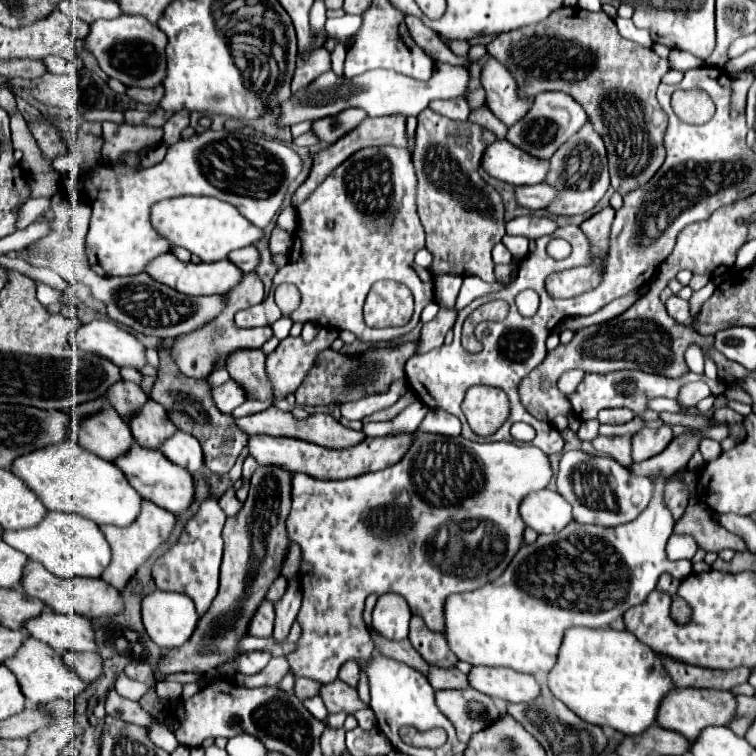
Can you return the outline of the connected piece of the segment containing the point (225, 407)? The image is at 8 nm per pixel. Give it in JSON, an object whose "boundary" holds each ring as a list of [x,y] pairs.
{"boundary":[[[230,378],[226,384],[222,384],[222,386],[212,390],[212,398],[214,398],[214,402],[216,402],[220,412],[232,414],[232,410],[246,400],[246,392],[244,392],[244,388],[240,384],[236,384]]]}

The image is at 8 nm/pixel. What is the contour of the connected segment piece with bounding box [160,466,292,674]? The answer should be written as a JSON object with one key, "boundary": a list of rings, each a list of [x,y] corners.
{"boundary":[[[260,466],[254,472],[254,476],[250,480],[248,500],[244,502],[242,510],[236,516],[226,520],[226,526],[224,526],[224,558],[222,558],[222,568],[220,568],[220,592],[214,598],[210,610],[198,620],[192,638],[188,642],[184,642],[184,646],[164,650],[164,662],[160,662],[160,670],[164,670],[164,674],[174,674],[174,672],[204,674],[204,672],[220,666],[222,662],[226,662],[228,658],[232,658],[236,654],[238,640],[246,634],[248,622],[252,620],[256,608],[264,600],[268,586],[280,574],[280,566],[282,566],[284,556],[288,552],[286,518],[290,514],[290,490],[292,490],[290,478],[292,478],[290,472],[276,468],[276,466]]]}

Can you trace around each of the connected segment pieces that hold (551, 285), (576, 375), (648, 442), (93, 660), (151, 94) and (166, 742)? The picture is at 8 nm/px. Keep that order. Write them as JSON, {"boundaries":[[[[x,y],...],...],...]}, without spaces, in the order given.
{"boundaries":[[[[582,266],[582,268],[572,268],[568,272],[558,272],[552,274],[546,280],[546,288],[554,298],[572,298],[582,292],[588,292],[600,284],[600,266]]],[[[568,370],[568,372],[564,372],[564,374],[560,376],[560,380],[558,380],[558,390],[560,390],[562,394],[570,394],[570,392],[576,390],[576,386],[580,384],[580,380],[582,380],[582,372],[578,372],[578,370]]],[[[660,426],[656,430],[652,428],[642,428],[632,442],[632,458],[634,462],[644,462],[656,454],[660,454],[670,442],[672,442],[674,434],[670,426]]],[[[68,650],[68,652],[62,652],[62,658],[70,668],[74,668],[78,672],[78,676],[84,682],[94,682],[100,676],[100,658],[98,658],[98,654],[92,654],[92,652],[80,654],[80,652]]],[[[154,86],[152,90],[140,90],[140,88],[126,88],[126,94],[136,100],[136,102],[144,102],[144,104],[158,104],[160,98],[164,96],[164,88],[162,86]]],[[[154,720],[152,726],[148,728],[148,736],[152,738],[152,742],[156,746],[160,746],[166,752],[174,752],[176,746],[178,746],[178,742],[176,742],[174,734],[168,730],[168,726],[162,724],[162,722],[158,722],[158,720]]]]}

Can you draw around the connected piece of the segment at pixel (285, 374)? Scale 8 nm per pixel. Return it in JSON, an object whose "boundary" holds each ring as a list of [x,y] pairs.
{"boundary":[[[320,328],[314,342],[304,344],[302,338],[284,338],[280,346],[266,356],[266,374],[272,382],[274,400],[284,400],[288,394],[296,392],[308,370],[312,368],[316,354],[338,338],[336,328]]]}

